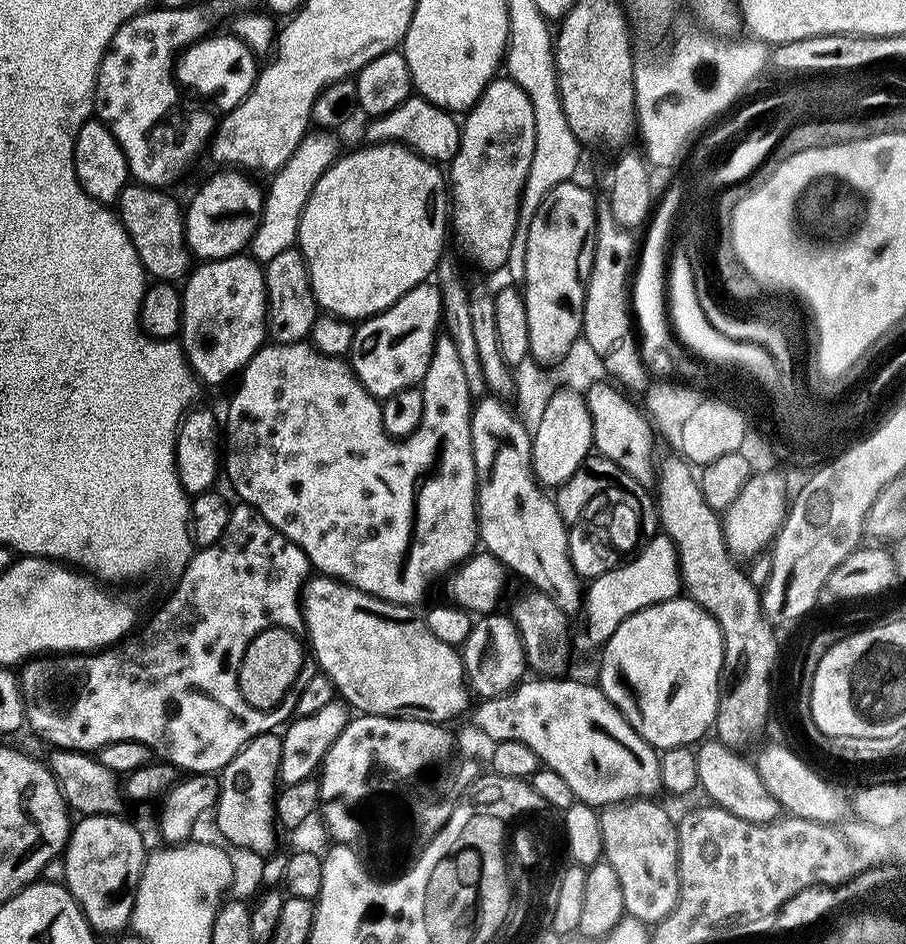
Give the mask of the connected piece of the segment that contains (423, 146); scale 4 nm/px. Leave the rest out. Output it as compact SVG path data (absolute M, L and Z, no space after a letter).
M418 94L408 96L406 102L394 106L386 114L369 119L367 123L364 136L368 144L402 144L441 166L451 165L452 159L458 154L461 121L447 108L439 108Z

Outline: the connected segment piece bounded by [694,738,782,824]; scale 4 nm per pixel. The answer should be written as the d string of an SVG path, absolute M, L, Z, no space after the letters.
M717 738L705 739L703 743L695 749L694 753L696 756L696 769L698 770L699 791L704 791L705 794L712 799L709 801L711 801L715 807L726 810L738 818L746 818L746 822L758 822L759 824L770 822L781 815L782 809L780 803L774 798L774 794L770 794L770 790L766 790L766 784L762 782L755 763L753 763L751 759L743 760L743 758L739 756L739 751L736 751L733 747L728 747L723 741Z

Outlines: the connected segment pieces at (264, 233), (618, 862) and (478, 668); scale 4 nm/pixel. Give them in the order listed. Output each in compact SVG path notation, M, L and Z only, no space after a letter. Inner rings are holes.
M312 130L302 138L300 145L290 154L290 158L271 177L272 185L266 188L264 208L258 217L256 233L250 243L250 255L257 262L266 262L274 254L296 244L296 231L302 210L322 174L338 159L336 140L331 131Z
M652 798L624 800L620 804L606 804L599 809L600 830L602 834L602 860L608 863L618 876L624 899L624 911L627 915L640 919L647 926L654 926L677 902L678 890L678 836L677 821L657 801Z
M481 615L473 623L469 636L462 645L464 678L477 697L501 696L511 692L525 679L528 662L523 650L523 642L511 615Z

